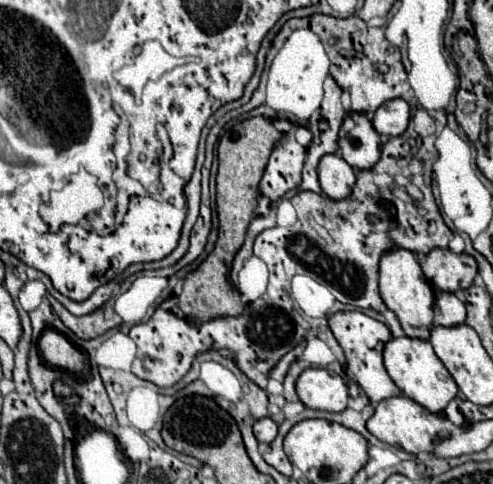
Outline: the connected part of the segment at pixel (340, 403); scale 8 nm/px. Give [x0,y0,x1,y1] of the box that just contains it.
[297,367,349,411]

